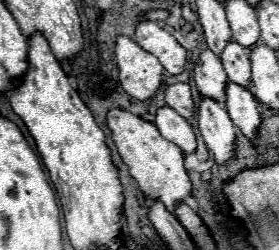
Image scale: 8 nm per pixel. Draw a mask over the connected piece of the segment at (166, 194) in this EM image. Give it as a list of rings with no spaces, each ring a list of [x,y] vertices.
[[[120,108],[110,110],[106,116],[106,122],[112,132],[112,140],[118,148],[118,154],[124,160],[124,164],[128,166],[130,176],[138,182],[140,190],[150,198],[162,200],[164,206],[172,212],[174,206],[178,202],[182,202],[190,194],[190,188],[192,188],[190,178],[184,168],[182,150],[176,144],[172,144],[170,140],[162,138],[158,128],[152,122],[146,122],[128,110],[120,110]]]

